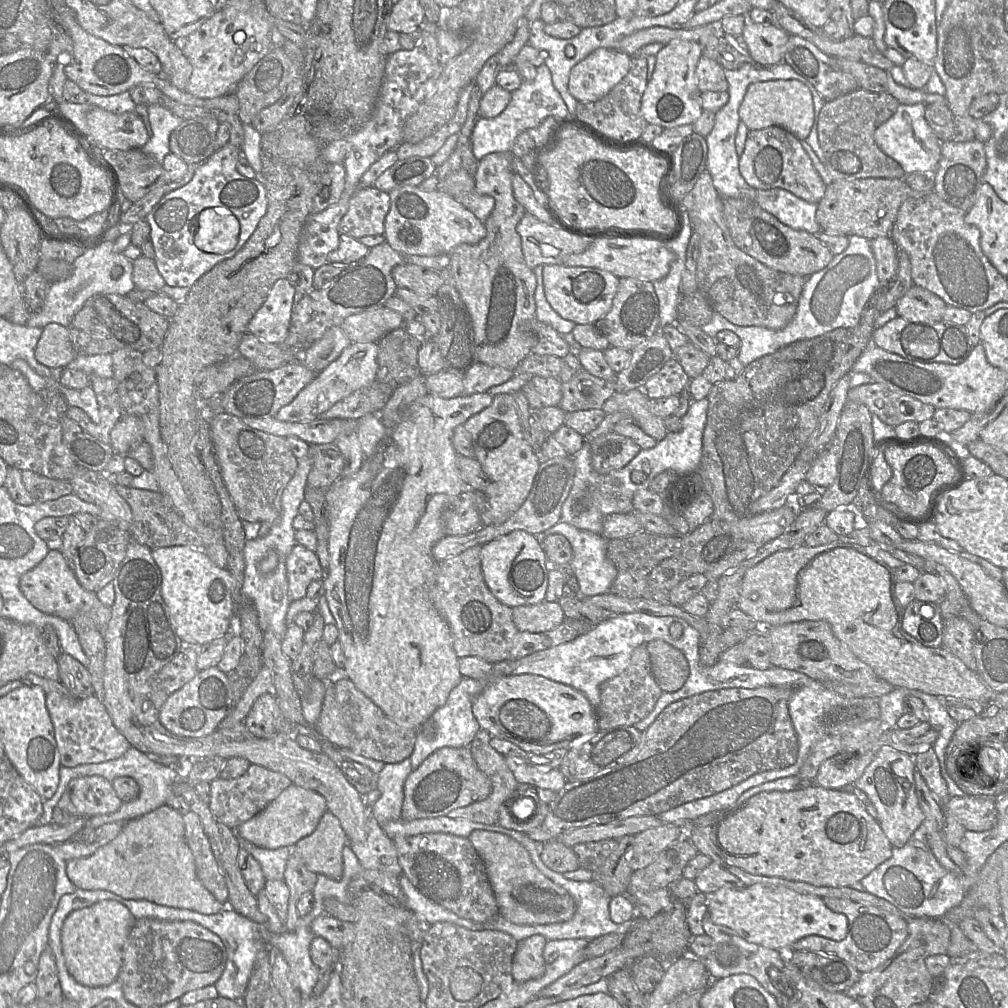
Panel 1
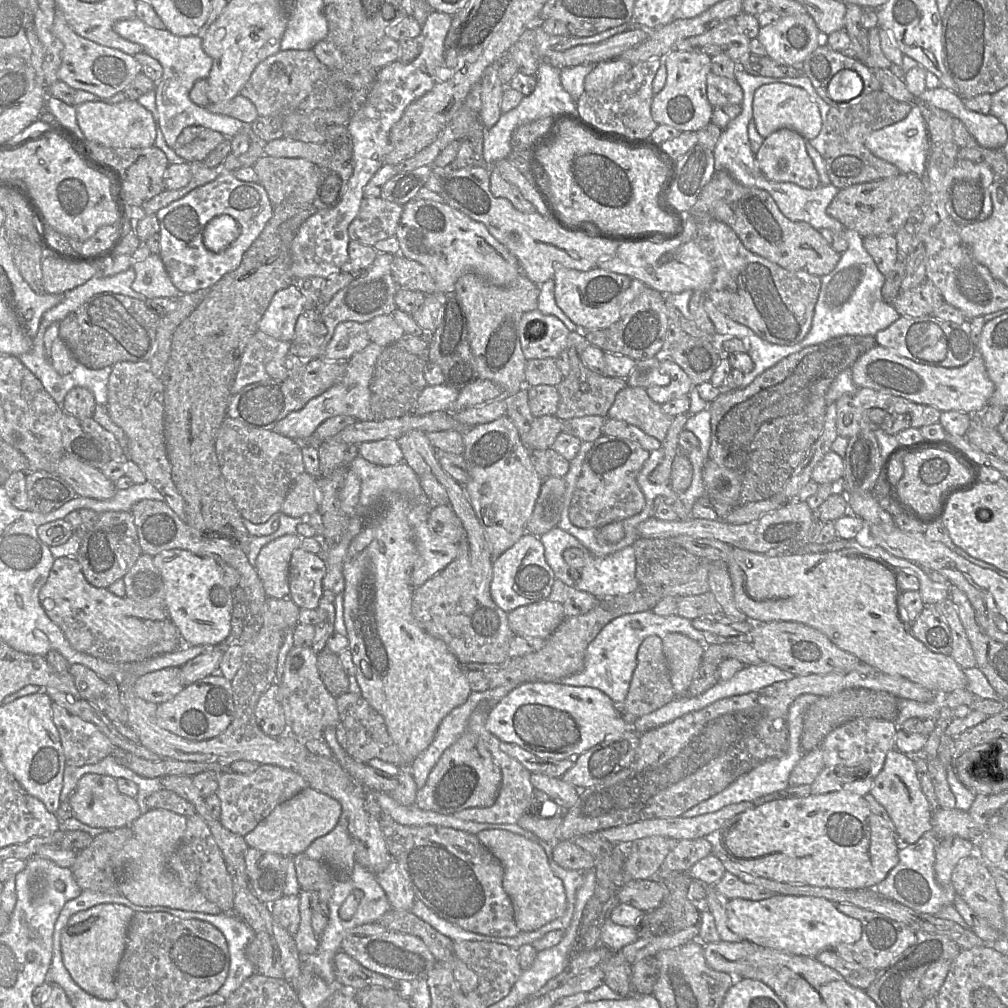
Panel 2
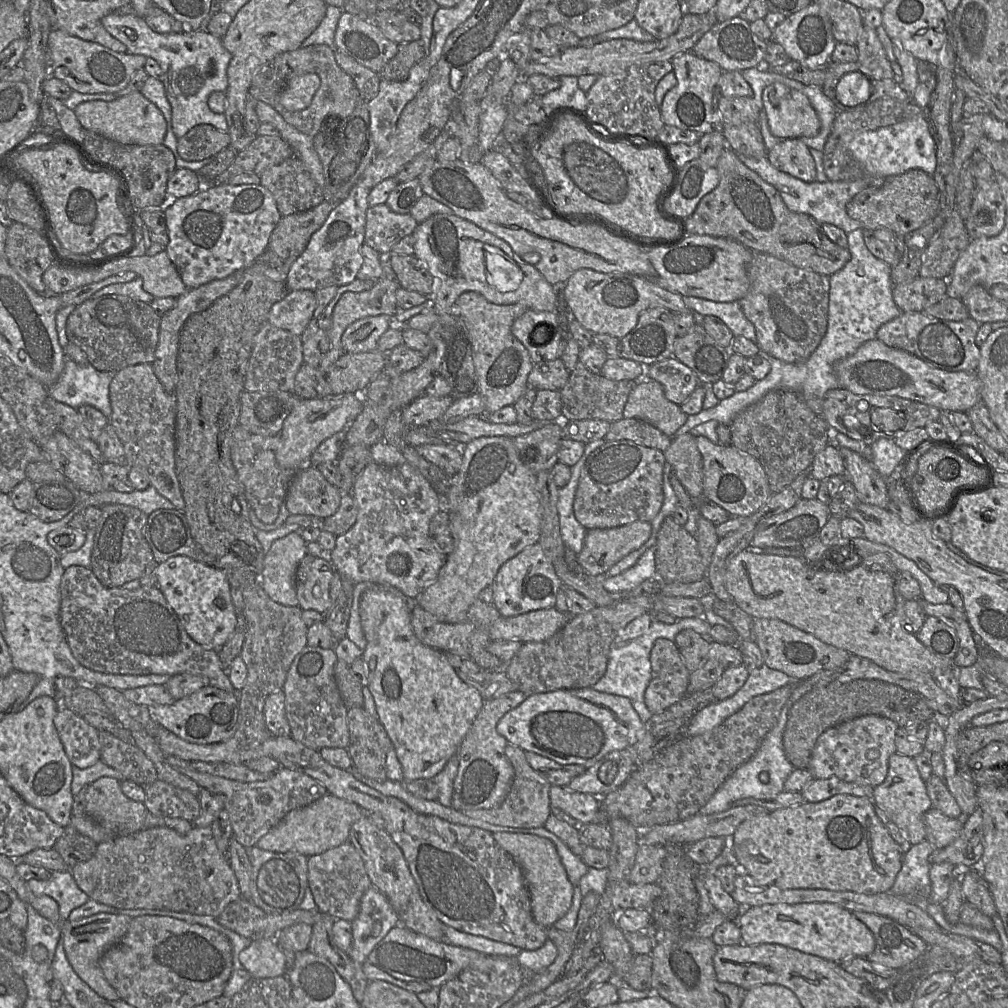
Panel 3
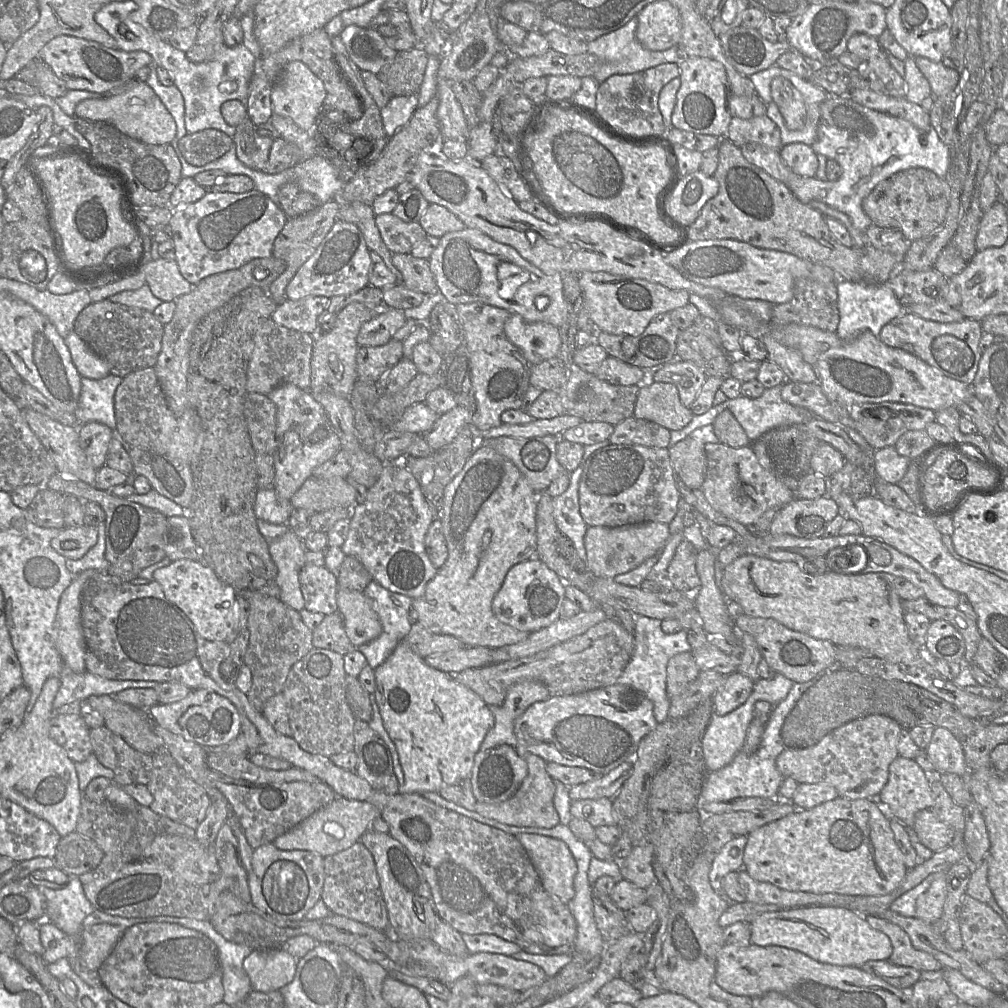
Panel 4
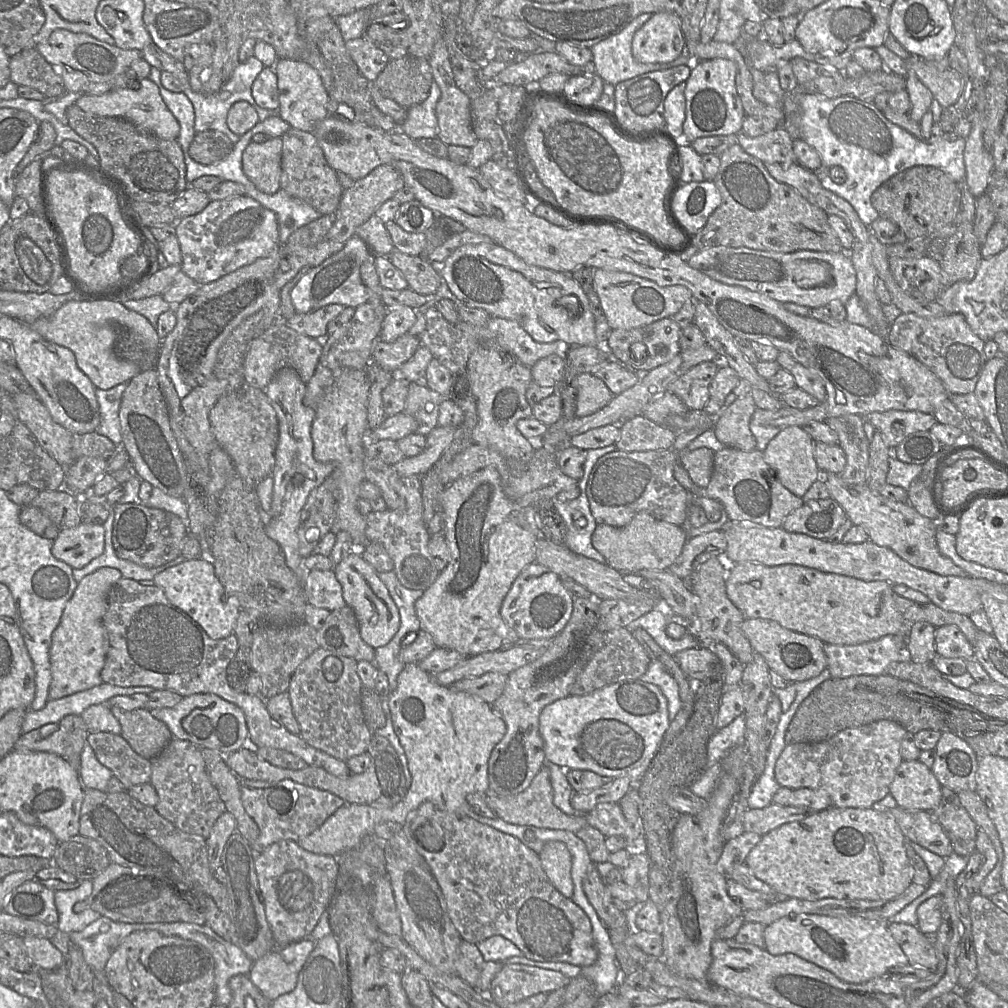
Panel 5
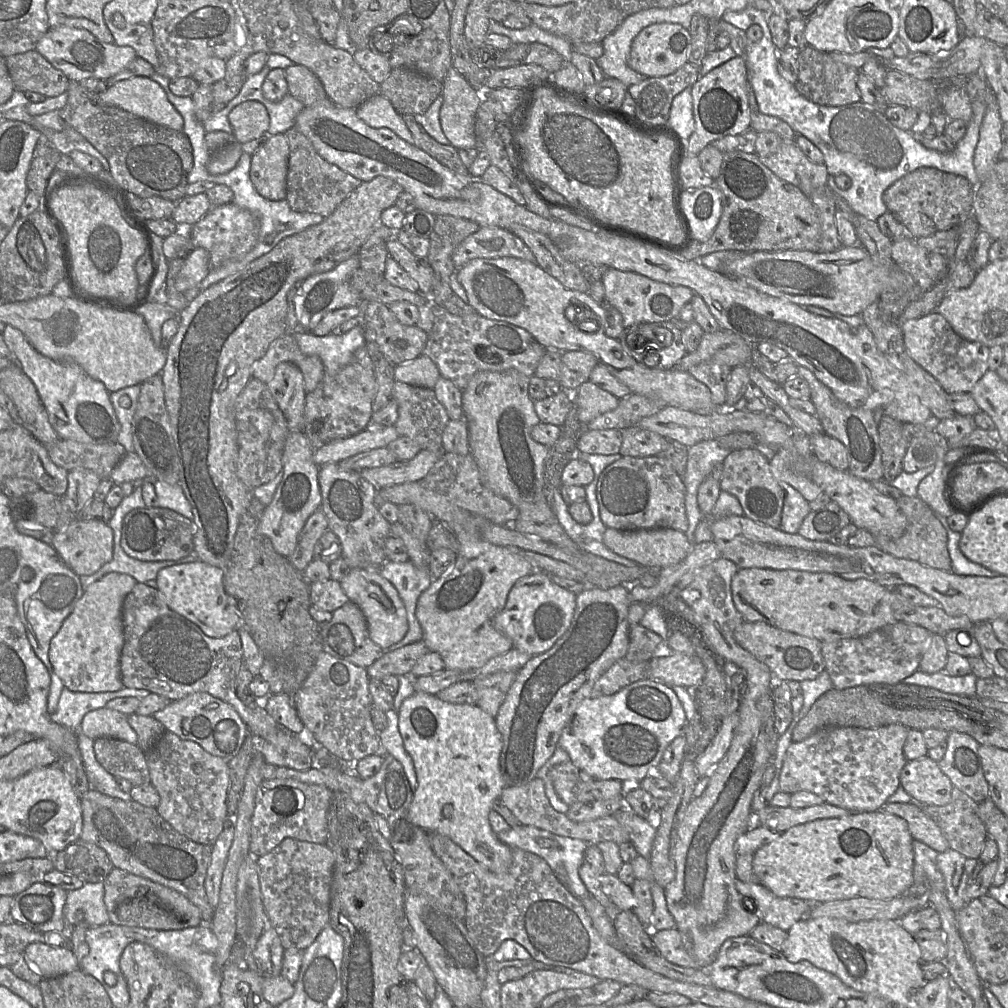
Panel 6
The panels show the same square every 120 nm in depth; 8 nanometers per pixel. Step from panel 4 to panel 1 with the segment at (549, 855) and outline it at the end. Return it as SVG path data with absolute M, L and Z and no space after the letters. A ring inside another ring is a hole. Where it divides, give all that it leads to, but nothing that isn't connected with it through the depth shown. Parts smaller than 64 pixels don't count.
M485 830L472 831L468 839L484 863L500 916L517 925L561 923L574 916L576 904L571 895L536 868L519 842L505 834Z

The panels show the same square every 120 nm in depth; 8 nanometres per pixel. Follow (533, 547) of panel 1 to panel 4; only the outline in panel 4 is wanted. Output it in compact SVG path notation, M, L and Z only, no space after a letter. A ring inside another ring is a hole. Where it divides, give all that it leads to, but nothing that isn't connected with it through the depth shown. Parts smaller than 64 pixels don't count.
M537 557L515 564L492 601L494 615L501 622L528 633L548 627L562 617L565 582Z

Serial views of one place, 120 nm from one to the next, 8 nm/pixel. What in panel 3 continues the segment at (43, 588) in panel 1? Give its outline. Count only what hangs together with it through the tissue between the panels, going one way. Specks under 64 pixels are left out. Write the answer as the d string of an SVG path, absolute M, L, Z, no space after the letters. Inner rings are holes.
M73 565L64 570L61 578L59 617L72 654L80 664L90 670L117 675L173 676L190 673L204 677L209 685L227 692L236 692L227 669L220 661L218 649L205 648L188 635L157 585L140 586L135 589L126 589L122 586L106 587L101 584L90 568Z

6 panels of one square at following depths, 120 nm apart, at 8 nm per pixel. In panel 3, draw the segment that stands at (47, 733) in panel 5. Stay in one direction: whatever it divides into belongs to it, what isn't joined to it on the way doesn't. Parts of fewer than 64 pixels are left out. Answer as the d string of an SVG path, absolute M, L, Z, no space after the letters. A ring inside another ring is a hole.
M59 706L54 718L65 753L73 766L87 768L100 759L98 730L65 706Z

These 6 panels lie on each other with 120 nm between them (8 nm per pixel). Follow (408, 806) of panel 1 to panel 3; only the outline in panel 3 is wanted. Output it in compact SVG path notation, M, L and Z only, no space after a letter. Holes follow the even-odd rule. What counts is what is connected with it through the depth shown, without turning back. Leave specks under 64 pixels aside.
M514 691L484 701L457 751L459 765L453 783L451 807L459 811L491 809L505 799L514 779L514 769L505 755L508 741L497 732L496 726L507 712L519 706L527 697L523 692Z

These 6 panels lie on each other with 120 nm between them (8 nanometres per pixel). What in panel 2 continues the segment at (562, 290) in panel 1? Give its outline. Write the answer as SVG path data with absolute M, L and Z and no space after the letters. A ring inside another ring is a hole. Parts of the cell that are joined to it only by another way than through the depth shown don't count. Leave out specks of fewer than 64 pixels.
M598 267L589 271L558 269L553 280L557 306L582 331L608 328L616 323L620 319L624 308L647 287L636 278Z

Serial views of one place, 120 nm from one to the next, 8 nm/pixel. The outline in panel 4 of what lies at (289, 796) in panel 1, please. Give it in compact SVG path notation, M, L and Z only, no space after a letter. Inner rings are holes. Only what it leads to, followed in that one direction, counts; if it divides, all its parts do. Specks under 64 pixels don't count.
M337 797L330 804L276 838L273 845L280 850L306 850L316 852L323 857L331 856L360 842L363 834L372 827L373 821L380 817L381 812L371 803Z

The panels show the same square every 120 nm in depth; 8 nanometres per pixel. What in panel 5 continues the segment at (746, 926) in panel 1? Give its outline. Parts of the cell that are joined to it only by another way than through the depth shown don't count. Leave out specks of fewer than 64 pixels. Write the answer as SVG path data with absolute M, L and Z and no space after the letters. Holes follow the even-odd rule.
M855 916L783 917L765 927L764 942L766 951L772 955L797 955L852 984L887 977L892 968L908 965L908 958L888 931L887 923Z

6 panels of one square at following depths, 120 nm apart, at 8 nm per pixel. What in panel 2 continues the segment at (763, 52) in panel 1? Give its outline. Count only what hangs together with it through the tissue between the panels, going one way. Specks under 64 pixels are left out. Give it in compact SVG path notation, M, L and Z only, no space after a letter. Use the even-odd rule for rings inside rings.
M809 13L781 17L776 23L760 27L756 37L773 60L800 67L824 36Z

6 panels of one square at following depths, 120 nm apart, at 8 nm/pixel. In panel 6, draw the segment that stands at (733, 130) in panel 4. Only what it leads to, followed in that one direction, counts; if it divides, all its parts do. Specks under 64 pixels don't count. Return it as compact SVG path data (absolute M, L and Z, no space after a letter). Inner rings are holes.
M782 142L781 147L776 153L758 156L758 158L780 179L799 188L818 208L821 223L821 252L835 252L842 248L843 245L838 236L835 220L835 214L837 212L835 193L828 186L829 173L826 165L813 163L795 142Z

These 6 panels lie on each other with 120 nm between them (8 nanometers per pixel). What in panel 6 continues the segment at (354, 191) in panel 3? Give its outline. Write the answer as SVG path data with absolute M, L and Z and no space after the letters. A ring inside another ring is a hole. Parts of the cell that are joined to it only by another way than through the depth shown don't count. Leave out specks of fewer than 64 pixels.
M354 255L330 271L314 274L301 280L298 287L293 290L293 303L299 321L300 329L311 332L321 319L337 309L362 306L365 302L351 288L350 279L360 267L359 255Z

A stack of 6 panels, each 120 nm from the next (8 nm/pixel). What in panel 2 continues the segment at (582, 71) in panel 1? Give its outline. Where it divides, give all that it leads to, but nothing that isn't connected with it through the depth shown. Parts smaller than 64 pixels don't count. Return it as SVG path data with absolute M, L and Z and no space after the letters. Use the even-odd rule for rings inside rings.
M622 58L598 62L585 78L585 91L602 92L611 87L616 80L628 72L632 66L630 62Z

